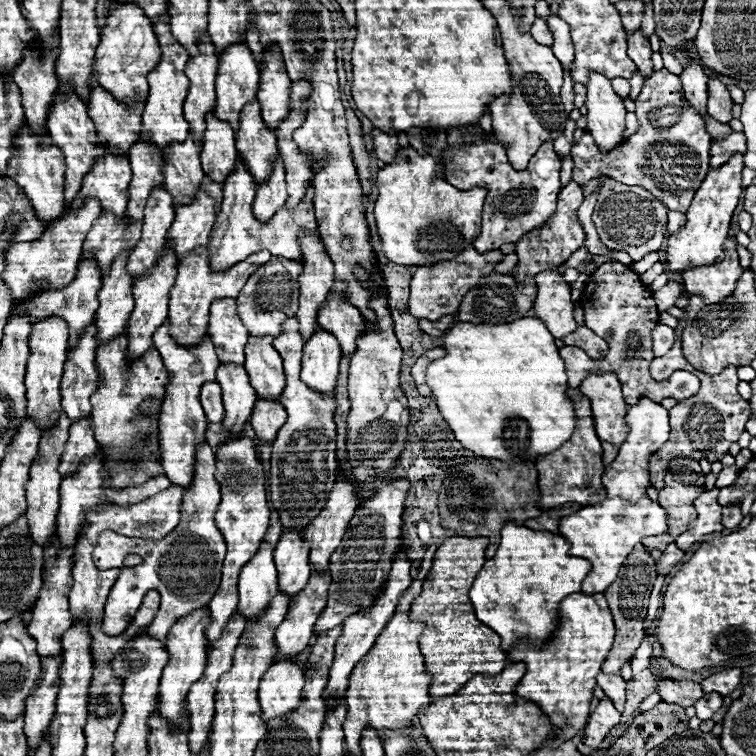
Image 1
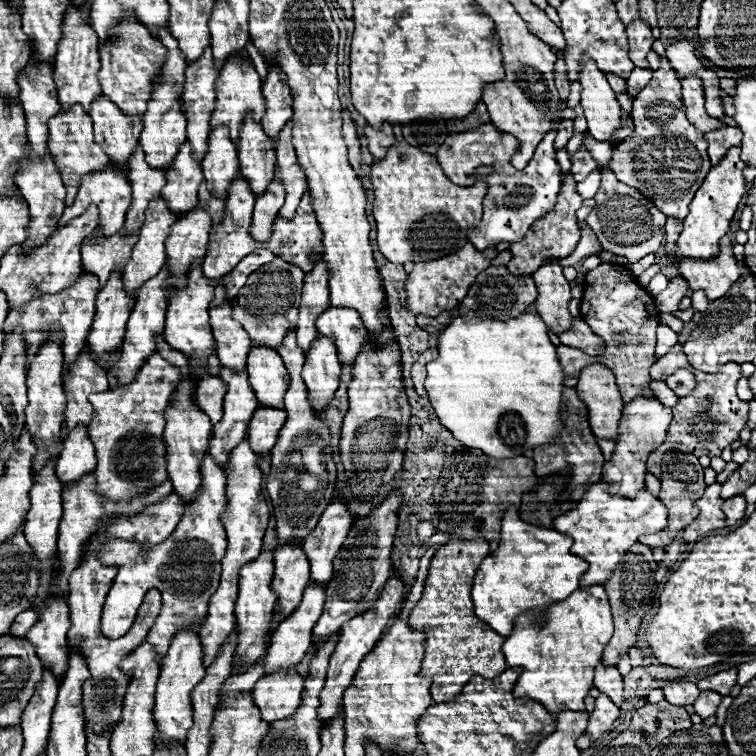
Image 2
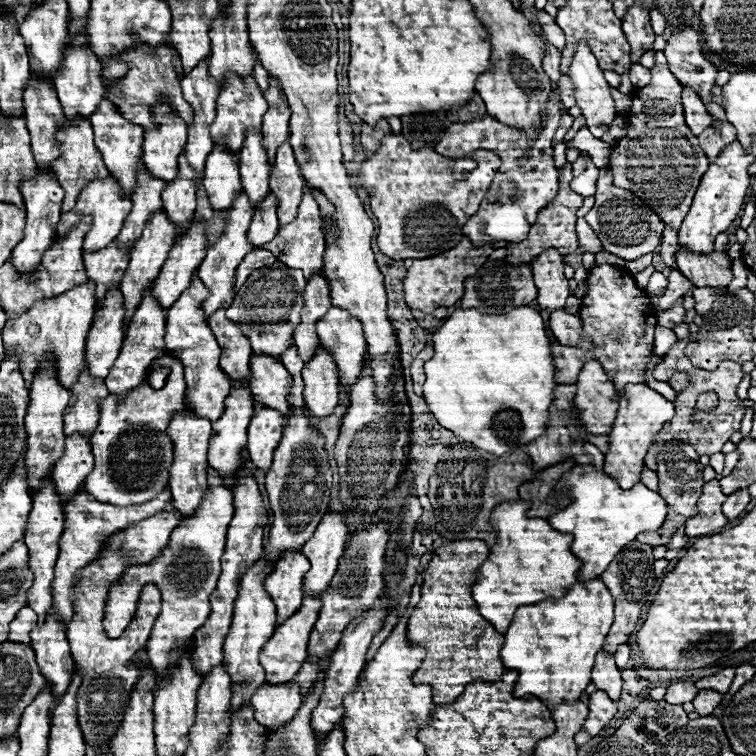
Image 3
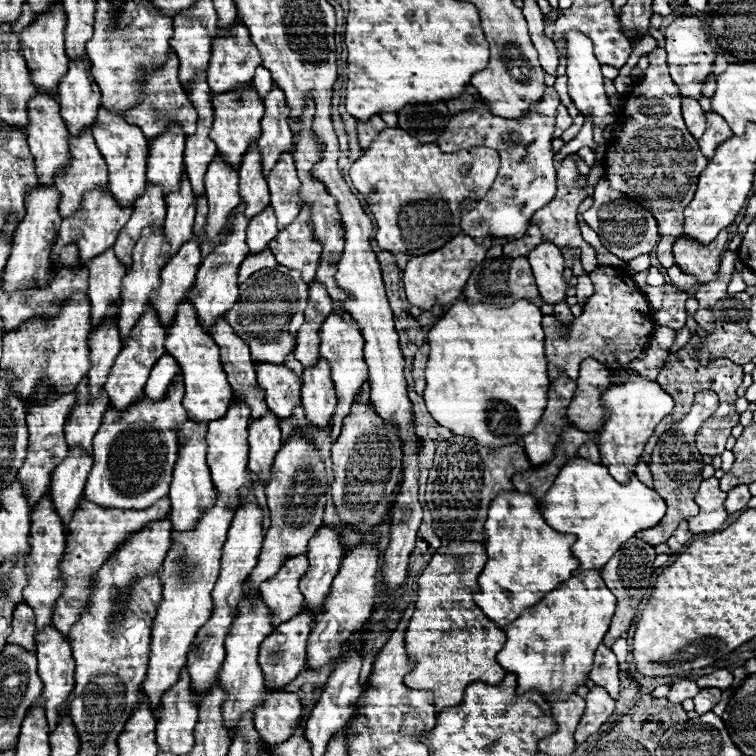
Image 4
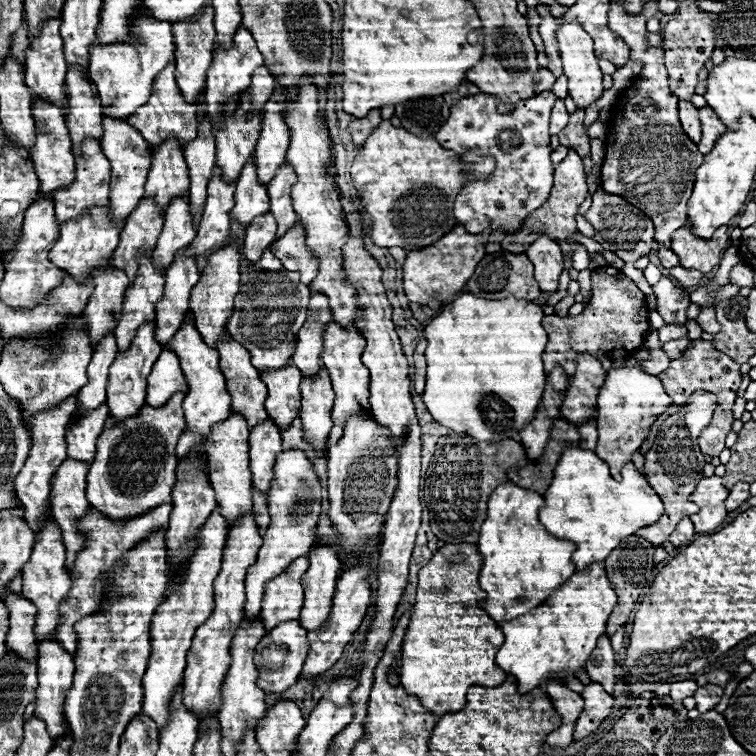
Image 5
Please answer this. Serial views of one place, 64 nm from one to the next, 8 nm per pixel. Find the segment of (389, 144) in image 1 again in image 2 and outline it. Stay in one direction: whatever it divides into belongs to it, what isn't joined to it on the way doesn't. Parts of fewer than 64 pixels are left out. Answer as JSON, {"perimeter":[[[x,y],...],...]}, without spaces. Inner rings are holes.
{"perimeter":[[[382,124],[378,130],[374,130],[372,126],[366,126],[364,136],[368,140],[368,150],[374,158],[382,158],[384,152],[388,150],[388,144],[394,142],[392,124]]]}

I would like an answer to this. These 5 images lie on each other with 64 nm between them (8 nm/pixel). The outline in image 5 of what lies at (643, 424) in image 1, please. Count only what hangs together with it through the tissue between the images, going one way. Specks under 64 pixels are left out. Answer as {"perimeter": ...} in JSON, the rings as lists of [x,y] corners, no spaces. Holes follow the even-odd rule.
{"perimeter":[[[624,366],[620,370],[608,370],[606,382],[598,392],[598,446],[596,454],[608,466],[612,476],[620,478],[620,468],[624,460],[632,460],[632,452],[644,442],[648,428],[654,424],[656,416],[664,412],[670,404],[670,396],[664,392],[662,380],[658,376],[646,374],[642,366]]]}

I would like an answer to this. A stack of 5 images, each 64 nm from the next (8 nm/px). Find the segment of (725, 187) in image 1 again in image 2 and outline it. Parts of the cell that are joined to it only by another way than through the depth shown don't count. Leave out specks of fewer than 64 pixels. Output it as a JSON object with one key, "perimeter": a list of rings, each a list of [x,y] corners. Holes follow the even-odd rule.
{"perimeter":[[[730,148],[726,152],[726,156],[710,168],[708,176],[704,178],[702,186],[698,188],[696,196],[690,202],[690,214],[684,218],[684,226],[680,232],[680,238],[676,242],[676,260],[684,258],[684,256],[696,256],[696,258],[704,258],[710,260],[710,256],[716,256],[718,250],[718,240],[728,232],[730,222],[738,210],[738,204],[746,192],[746,178],[742,174],[742,170],[748,164],[740,160],[740,148]]]}

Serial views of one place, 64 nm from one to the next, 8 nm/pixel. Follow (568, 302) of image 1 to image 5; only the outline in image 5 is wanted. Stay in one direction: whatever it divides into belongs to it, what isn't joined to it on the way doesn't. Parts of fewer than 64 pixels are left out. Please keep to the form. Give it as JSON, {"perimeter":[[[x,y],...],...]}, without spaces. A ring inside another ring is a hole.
{"perimeter":[[[540,236],[536,244],[530,244],[526,250],[526,256],[534,264],[534,274],[544,292],[556,292],[558,290],[558,278],[564,270],[562,266],[562,250],[556,244],[556,240],[548,236]]]}

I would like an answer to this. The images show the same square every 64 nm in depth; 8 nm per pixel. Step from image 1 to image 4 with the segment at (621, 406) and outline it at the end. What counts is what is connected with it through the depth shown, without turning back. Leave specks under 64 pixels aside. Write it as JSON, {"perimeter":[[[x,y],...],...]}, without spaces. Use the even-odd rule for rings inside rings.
{"perimeter":[[[586,358],[580,364],[580,376],[576,378],[576,390],[568,406],[568,420],[584,430],[598,432],[606,420],[600,404],[600,396],[610,382],[610,370],[594,358]]]}

